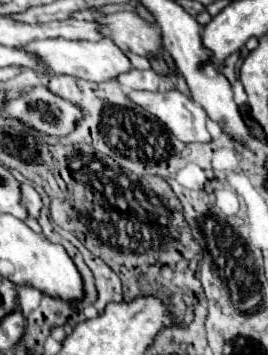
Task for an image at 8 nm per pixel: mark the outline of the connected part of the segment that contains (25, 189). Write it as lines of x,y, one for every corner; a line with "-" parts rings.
20,184
20,202
28,208
30,218
38,218
42,210
42,196
28,184

